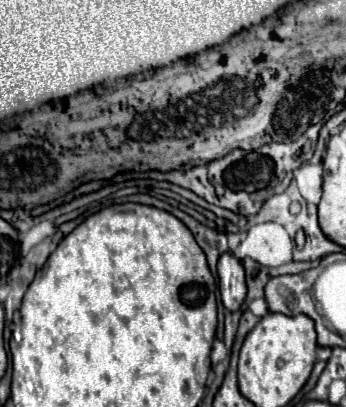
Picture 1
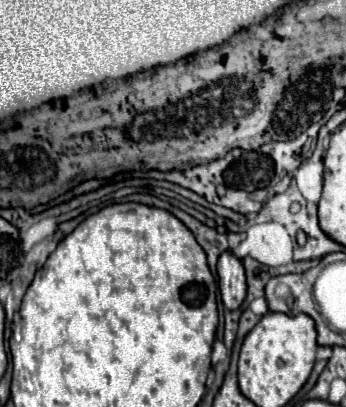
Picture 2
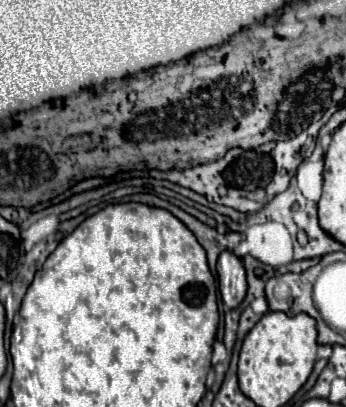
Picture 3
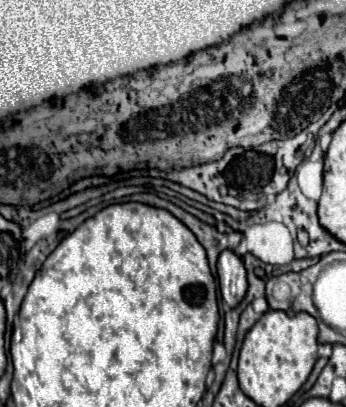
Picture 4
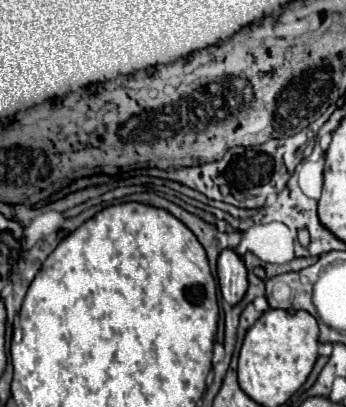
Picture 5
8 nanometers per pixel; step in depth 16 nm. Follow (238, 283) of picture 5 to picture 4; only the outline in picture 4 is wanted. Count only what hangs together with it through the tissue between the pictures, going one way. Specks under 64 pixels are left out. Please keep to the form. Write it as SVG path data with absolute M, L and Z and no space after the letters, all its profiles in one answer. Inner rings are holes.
M224 250L218 258L218 284L222 300L230 308L236 308L242 302L248 284L246 284L244 262L232 250Z

